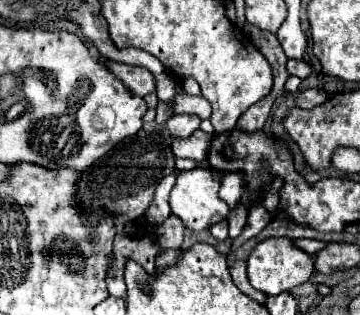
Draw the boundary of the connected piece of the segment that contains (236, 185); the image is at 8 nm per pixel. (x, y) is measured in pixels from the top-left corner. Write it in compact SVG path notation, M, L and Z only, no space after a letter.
M231 171L231 173L225 173L223 181L221 181L221 191L219 191L219 197L229 203L229 207L235 207L237 201L241 199L241 193L243 193L243 187L245 187L245 173L241 171Z

